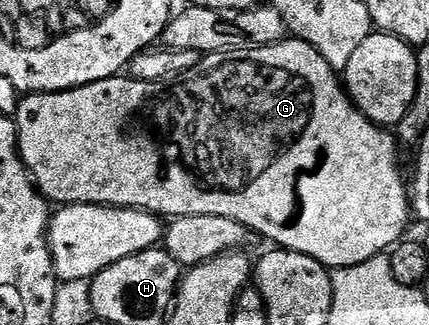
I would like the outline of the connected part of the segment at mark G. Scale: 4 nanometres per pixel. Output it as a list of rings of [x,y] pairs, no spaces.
[[[287,38],[278,44],[272,46],[264,46],[256,50],[236,50],[235,52],[211,52],[203,55],[202,61],[196,66],[192,66],[187,72],[181,72],[175,76],[169,76],[163,80],[132,80],[129,75],[119,74],[101,80],[100,82],[92,82],[85,84],[79,88],[69,88],[63,92],[35,92],[26,94],[18,101],[18,114],[16,117],[18,126],[18,155],[26,164],[26,171],[34,177],[34,183],[38,185],[38,191],[46,197],[47,201],[53,202],[58,206],[67,204],[105,204],[108,208],[139,208],[145,212],[153,212],[159,218],[173,218],[176,216],[215,216],[216,218],[232,218],[232,222],[240,222],[251,233],[263,236],[266,240],[271,240],[271,245],[277,246],[279,249],[288,252],[299,252],[305,256],[316,258],[316,262],[320,262],[326,269],[333,270],[336,268],[347,268],[348,266],[356,266],[360,262],[368,262],[374,256],[383,255],[387,250],[393,249],[394,245],[399,243],[407,235],[406,227],[412,221],[412,213],[410,211],[410,193],[408,191],[408,176],[402,173],[402,162],[398,158],[398,148],[400,144],[393,135],[390,136],[385,127],[374,124],[363,112],[359,112],[354,106],[354,101],[350,99],[343,81],[340,79],[339,73],[332,70],[332,66],[328,66],[325,58],[308,42],[297,38]]]

